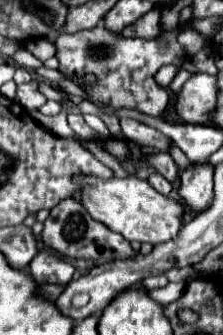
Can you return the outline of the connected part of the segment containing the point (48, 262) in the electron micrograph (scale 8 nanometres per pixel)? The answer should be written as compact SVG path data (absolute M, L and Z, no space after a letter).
M41 251L33 261L29 263L29 271L37 281L49 281L49 283L61 283L67 285L73 277L73 265L63 261L51 251Z

